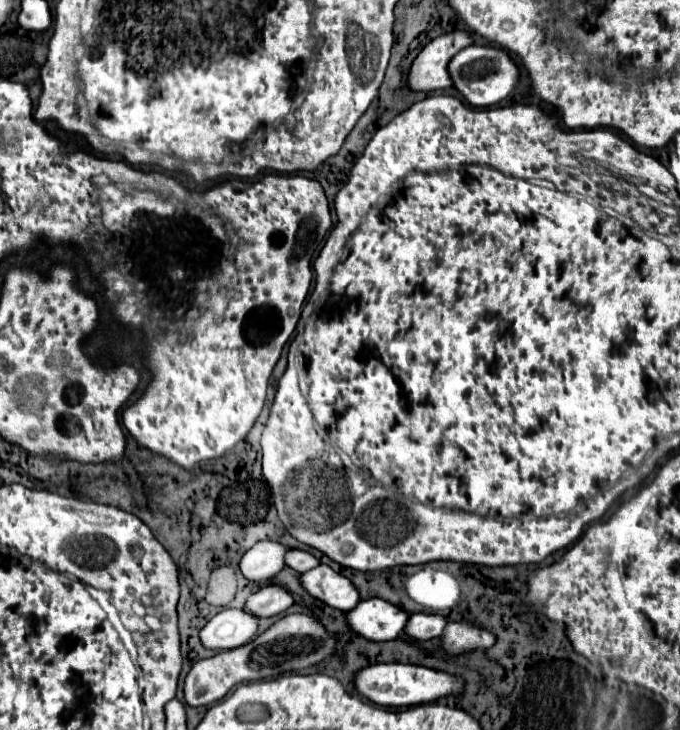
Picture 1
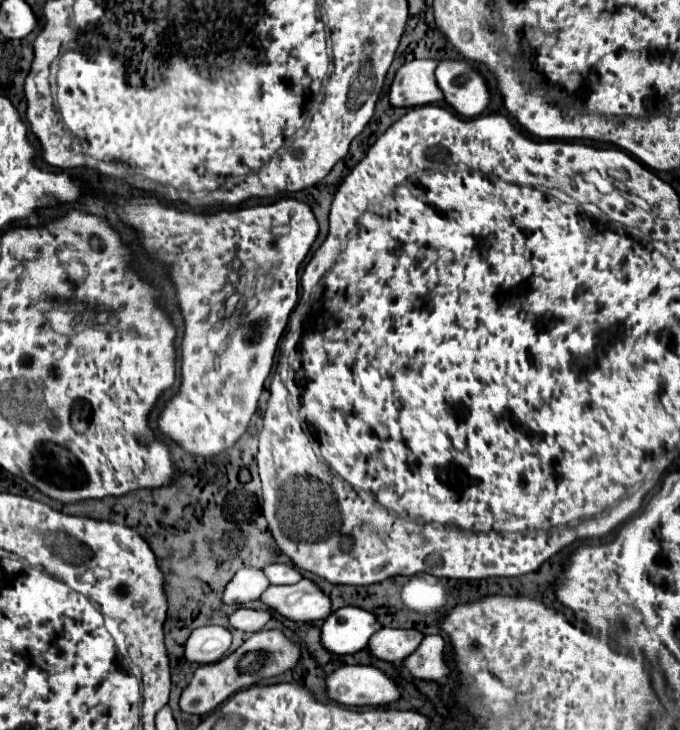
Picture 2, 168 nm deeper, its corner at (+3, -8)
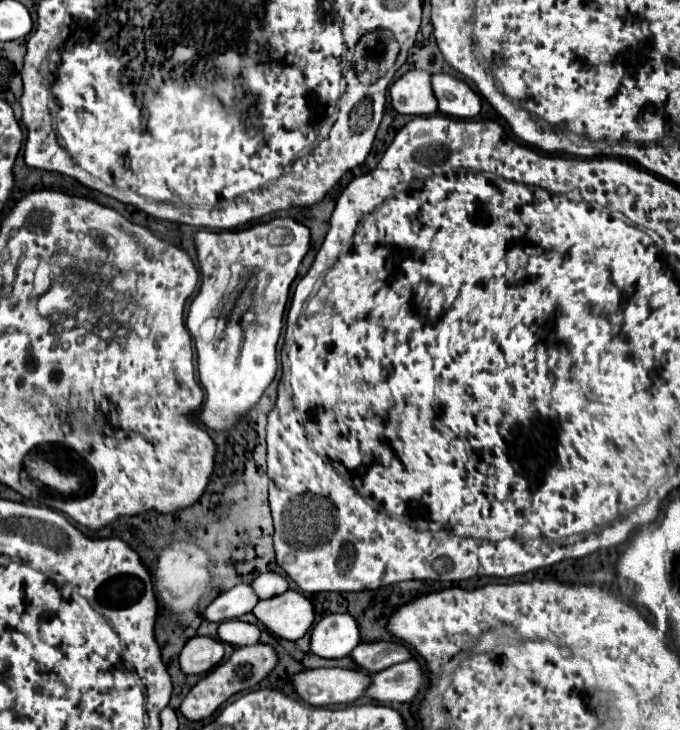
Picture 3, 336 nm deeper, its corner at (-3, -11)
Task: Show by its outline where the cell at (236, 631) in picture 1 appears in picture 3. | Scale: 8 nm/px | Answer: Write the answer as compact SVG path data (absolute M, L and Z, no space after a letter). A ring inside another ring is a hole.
M194 636L186 642L180 654L184 674L206 674L224 660L224 644L218 638Z

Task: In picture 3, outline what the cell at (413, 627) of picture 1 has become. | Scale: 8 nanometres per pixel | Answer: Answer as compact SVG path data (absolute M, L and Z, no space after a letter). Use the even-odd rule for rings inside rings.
M362 642L354 652L350 654L362 672L376 674L388 666L394 666L398 662L406 662L412 658L410 650L404 644L398 642Z

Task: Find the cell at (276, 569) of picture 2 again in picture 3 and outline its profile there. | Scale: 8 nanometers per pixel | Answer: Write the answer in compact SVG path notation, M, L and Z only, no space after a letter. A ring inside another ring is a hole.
M266 572L266 574L260 574L256 580L254 580L254 590L258 592L260 600L264 598L272 598L276 594L282 594L288 590L288 580L276 572Z

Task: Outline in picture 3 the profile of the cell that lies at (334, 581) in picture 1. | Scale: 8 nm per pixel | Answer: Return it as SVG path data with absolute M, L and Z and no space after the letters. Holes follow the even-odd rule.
M288 590L268 600L260 600L252 612L274 636L286 640L302 638L316 618L314 604L298 590Z

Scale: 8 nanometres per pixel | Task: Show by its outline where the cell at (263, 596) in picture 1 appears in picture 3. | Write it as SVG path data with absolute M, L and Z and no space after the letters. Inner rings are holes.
M224 620L218 628L218 638L226 644L234 646L250 646L260 638L260 628L256 624L248 624L242 620Z

